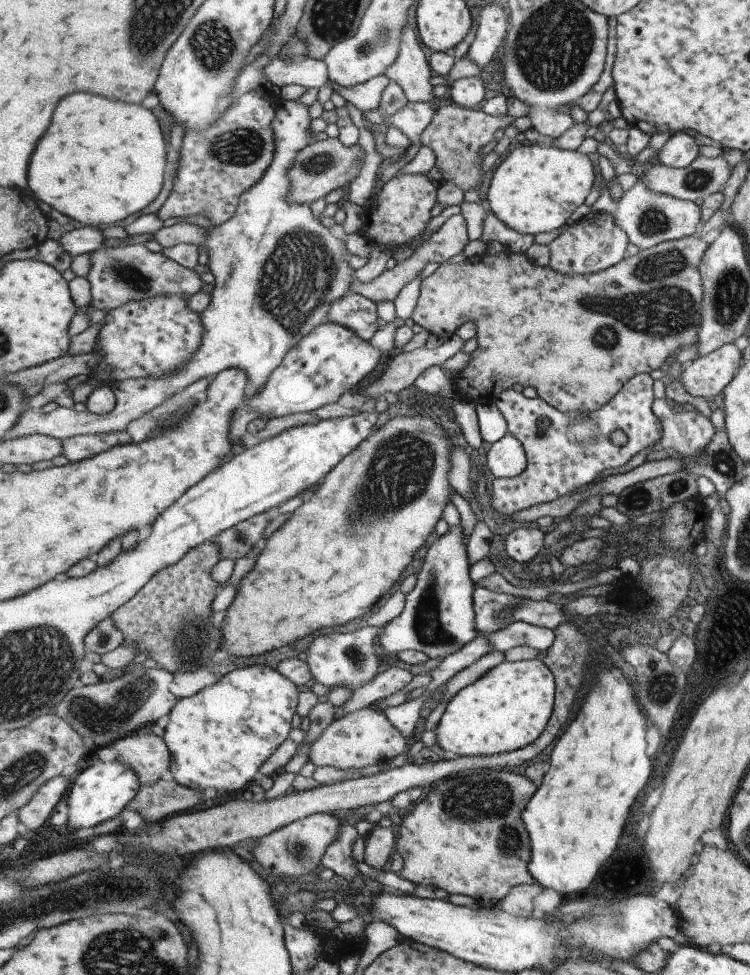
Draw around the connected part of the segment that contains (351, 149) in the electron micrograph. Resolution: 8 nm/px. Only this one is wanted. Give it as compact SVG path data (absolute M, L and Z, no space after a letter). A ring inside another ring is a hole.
M329 138L325 142L313 142L307 150L303 150L297 158L297 164L291 168L291 180L293 180L293 192L291 202L293 204L311 204L319 198L325 198L337 188L343 188L345 184L351 184L357 180L357 176L363 170L365 162L365 150L363 146L347 146L341 138Z

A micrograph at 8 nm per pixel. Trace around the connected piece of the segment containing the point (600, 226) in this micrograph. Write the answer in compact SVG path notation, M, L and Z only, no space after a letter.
M583 212L575 222L571 222L561 236L557 236L551 246L551 268L559 274L579 274L589 276L601 270L607 270L619 264L625 256L625 248L629 244L627 234L615 224L611 214L593 214Z

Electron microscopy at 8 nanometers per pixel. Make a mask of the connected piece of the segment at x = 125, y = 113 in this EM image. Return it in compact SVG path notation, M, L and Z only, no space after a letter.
M71 94L55 110L55 120L35 150L35 160L31 160L29 190L35 192L37 200L47 202L71 222L109 228L119 226L131 214L143 212L153 198L161 194L165 174L169 174L167 168L165 136L151 110L137 104L113 102L95 94Z

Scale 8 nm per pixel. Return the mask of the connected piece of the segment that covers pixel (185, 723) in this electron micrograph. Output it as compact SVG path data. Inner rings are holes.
M247 666L247 668L239 668L239 670L233 670L229 672L227 676L223 676L215 686L209 686L205 688L203 692L191 696L191 698L185 698L181 702L177 702L177 706L173 708L173 712L167 716L165 720L165 740L173 752L173 762L171 762L171 770L169 770L169 778L175 778L177 782L181 782L183 786L189 786L189 788L195 788L195 790L219 790L219 794L225 794L225 792L237 792L237 790L243 790L243 788L249 788L259 776L261 776L261 768L275 756L275 752L279 752L279 748L289 740L291 732L293 732L293 716L299 714L299 706L301 706L301 692L297 688L299 684L295 684L289 676L285 676L279 668L269 668L269 666Z

